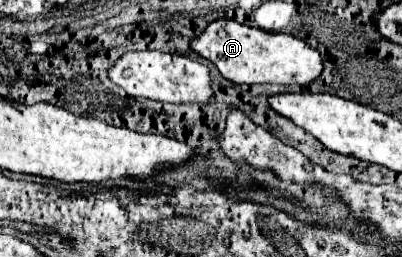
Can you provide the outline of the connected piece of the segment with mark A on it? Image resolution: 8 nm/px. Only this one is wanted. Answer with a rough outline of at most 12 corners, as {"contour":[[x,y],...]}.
{"contour":[[212,21],[192,51],[240,85],[306,87],[318,49],[288,33]]}

